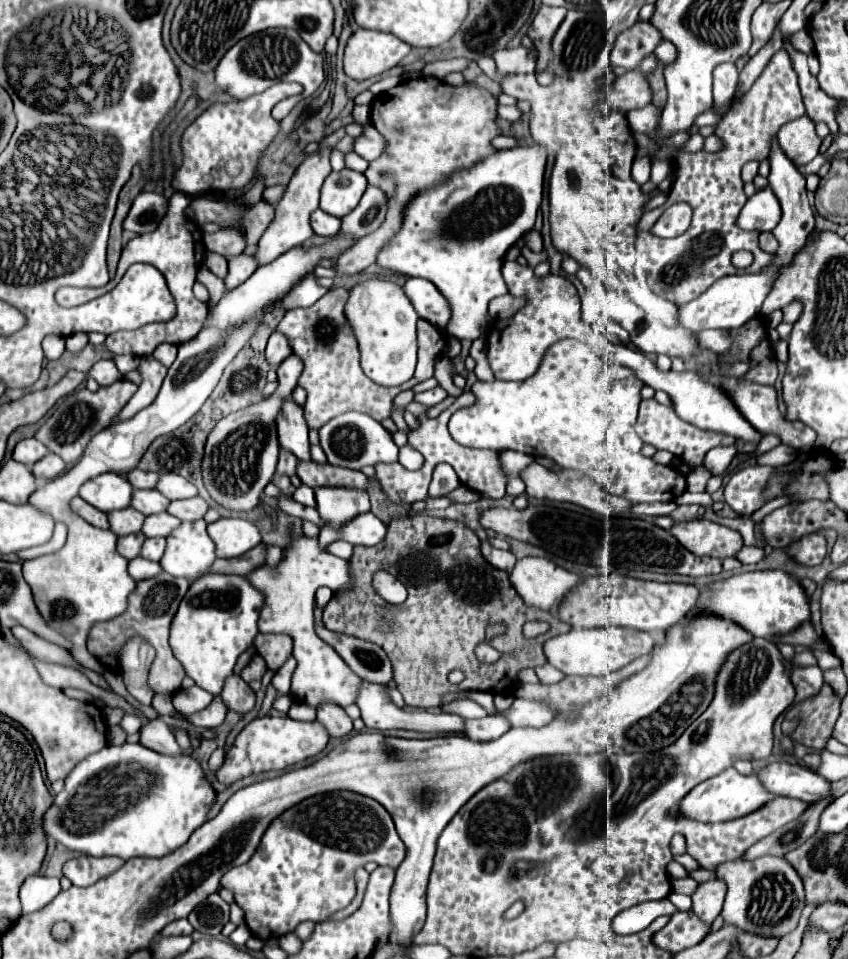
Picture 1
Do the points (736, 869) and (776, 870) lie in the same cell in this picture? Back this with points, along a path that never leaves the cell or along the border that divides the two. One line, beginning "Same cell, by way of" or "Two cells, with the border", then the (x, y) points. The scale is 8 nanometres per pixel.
Same cell, by way of (742, 871)

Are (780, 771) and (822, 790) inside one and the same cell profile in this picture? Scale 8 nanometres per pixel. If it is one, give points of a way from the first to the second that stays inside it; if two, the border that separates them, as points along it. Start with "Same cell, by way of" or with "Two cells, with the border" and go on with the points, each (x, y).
Same cell, by way of (789, 782)

